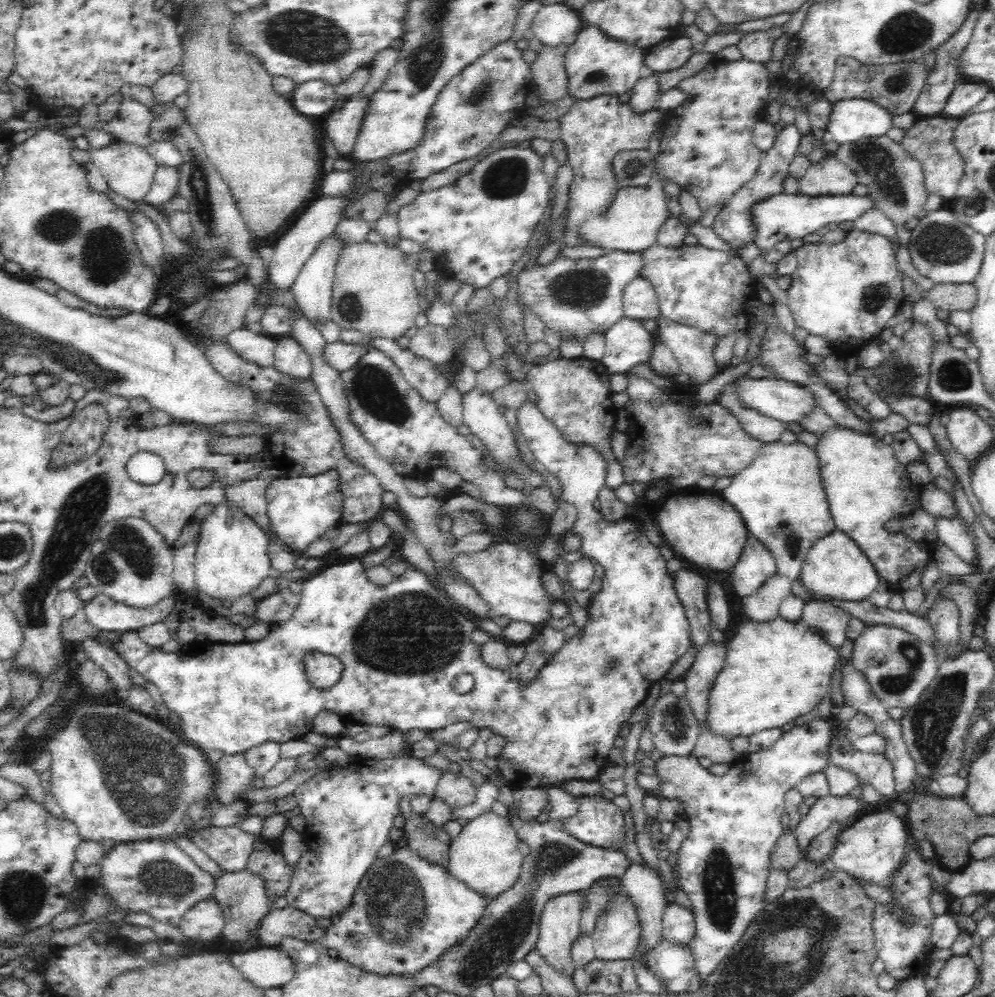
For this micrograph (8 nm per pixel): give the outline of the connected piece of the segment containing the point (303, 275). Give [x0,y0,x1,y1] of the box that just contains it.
[290,232,349,322]

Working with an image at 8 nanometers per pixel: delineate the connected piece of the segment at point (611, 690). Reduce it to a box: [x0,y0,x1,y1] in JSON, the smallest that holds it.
[106,402,691,792]

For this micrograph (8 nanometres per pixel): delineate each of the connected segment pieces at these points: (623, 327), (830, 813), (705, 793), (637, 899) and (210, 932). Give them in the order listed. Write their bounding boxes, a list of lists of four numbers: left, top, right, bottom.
[[601,317,657,374],[793,794,864,851],[652,717,835,980],[620,860,668,950],[179,896,224,944]]

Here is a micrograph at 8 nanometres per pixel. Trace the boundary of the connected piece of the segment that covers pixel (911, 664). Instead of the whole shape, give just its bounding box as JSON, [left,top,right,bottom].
[851,625,939,709]

